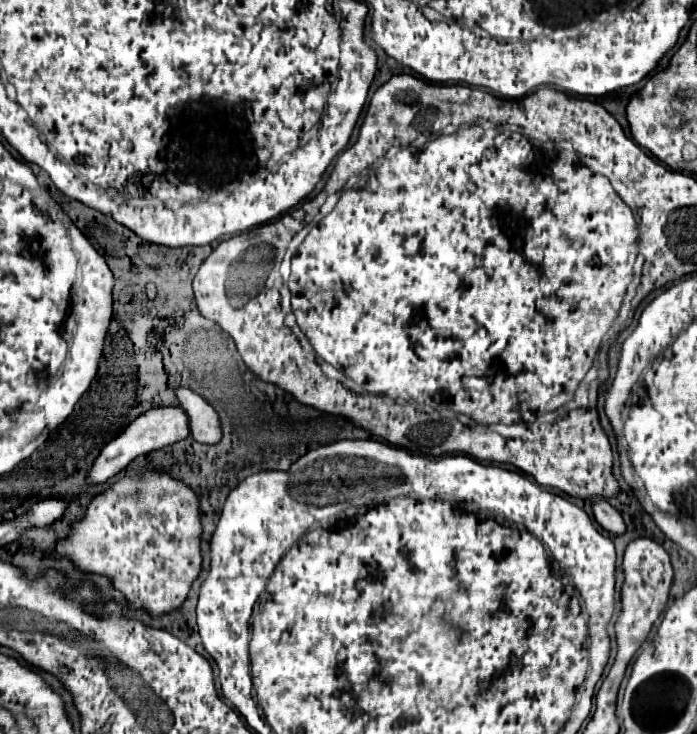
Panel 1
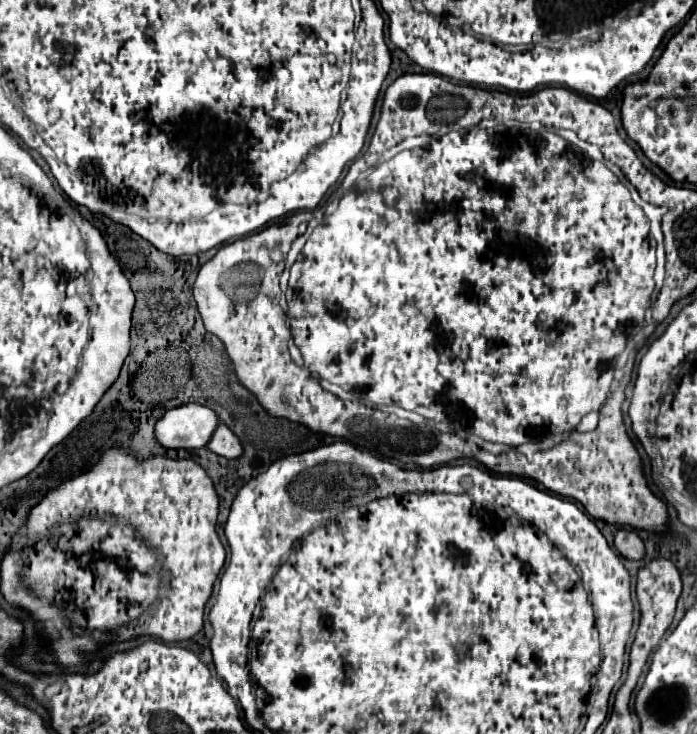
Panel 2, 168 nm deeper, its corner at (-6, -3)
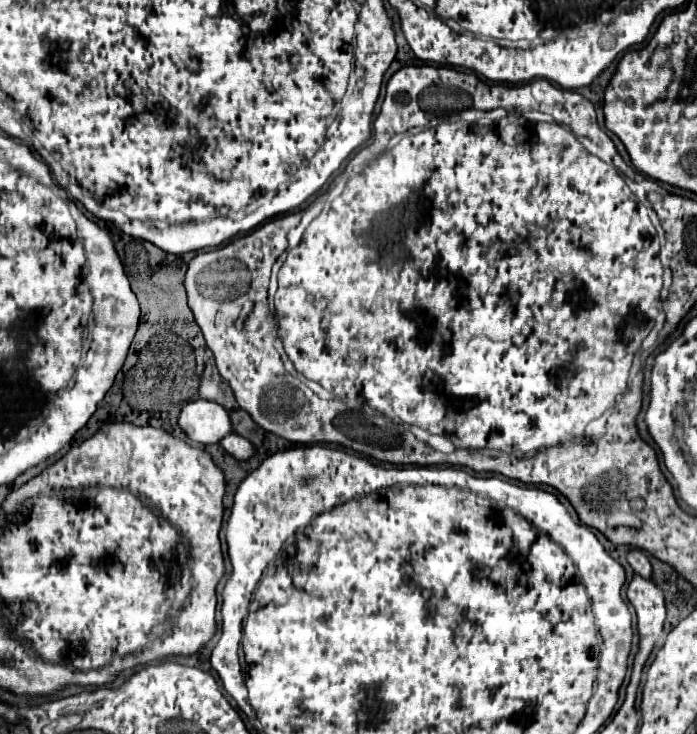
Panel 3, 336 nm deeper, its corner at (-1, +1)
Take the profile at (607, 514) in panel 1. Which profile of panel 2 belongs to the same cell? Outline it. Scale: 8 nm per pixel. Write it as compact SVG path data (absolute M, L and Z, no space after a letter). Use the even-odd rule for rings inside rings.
M617 527L615 529L615 547L617 551L627 557L627 559L641 559L643 553L645 553L645 547L643 547L643 541L639 539L639 535L629 529L629 527Z

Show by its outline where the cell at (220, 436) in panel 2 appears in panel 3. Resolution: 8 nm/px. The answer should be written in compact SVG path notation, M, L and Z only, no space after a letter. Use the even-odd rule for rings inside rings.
M236 433L224 437L224 439L220 441L220 445L222 445L230 455L234 455L236 459L250 459L250 457L254 455L254 445L252 445L248 439L244 439L244 437L236 435Z

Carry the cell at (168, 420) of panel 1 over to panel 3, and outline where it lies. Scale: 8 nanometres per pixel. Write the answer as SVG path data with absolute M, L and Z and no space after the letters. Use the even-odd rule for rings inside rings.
M190 401L178 417L180 429L196 443L220 443L234 431L228 411L214 401Z

